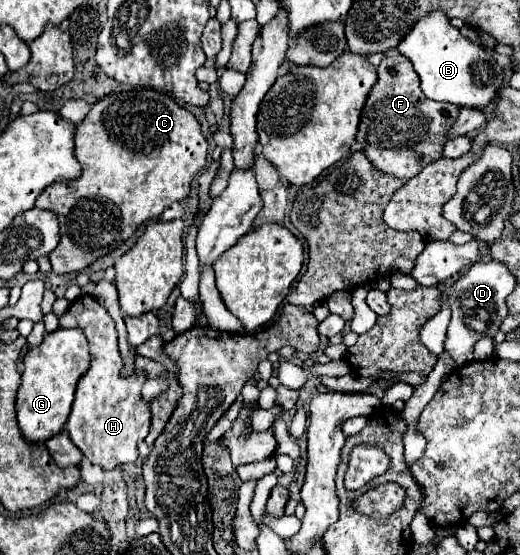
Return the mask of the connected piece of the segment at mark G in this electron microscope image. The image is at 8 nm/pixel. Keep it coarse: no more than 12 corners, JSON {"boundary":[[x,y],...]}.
{"boundary":[[54,330],[22,360],[16,418],[26,442],[60,434],[90,354]]}

